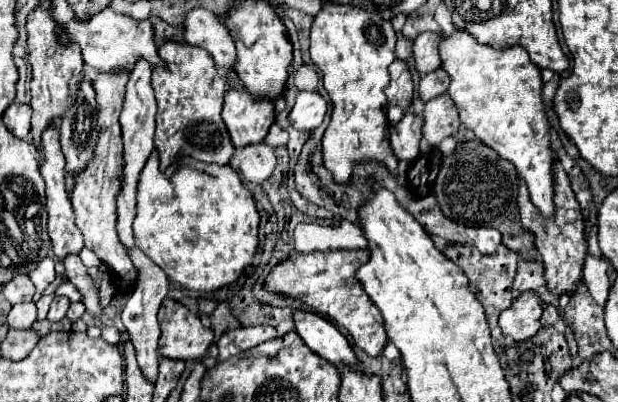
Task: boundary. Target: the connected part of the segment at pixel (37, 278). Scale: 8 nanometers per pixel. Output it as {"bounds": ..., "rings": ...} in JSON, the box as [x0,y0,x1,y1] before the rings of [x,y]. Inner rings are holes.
{"bounds":[30,257,56,299],"rings":[[[44,257],[42,261],[38,261],[32,269],[30,269],[30,279],[36,285],[36,299],[42,295],[42,291],[48,287],[48,283],[54,281],[56,273],[54,273],[54,261],[50,257]]]}

